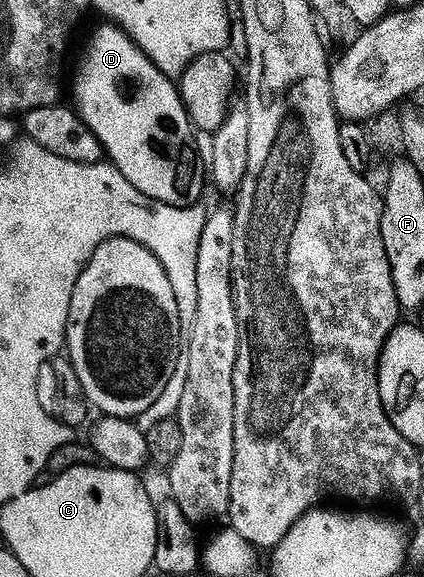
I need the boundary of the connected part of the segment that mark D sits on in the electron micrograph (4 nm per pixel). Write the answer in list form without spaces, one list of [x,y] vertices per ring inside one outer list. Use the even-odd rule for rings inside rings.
[[[114,23],[103,24],[91,35],[74,77],[72,103],[75,110],[84,125],[88,125],[92,134],[101,141],[108,159],[114,162],[111,163],[113,170],[136,185],[140,193],[150,199],[159,199],[161,203],[171,203],[174,207],[197,204],[206,183],[208,187],[208,171],[203,156],[202,159],[198,156],[198,147],[194,144],[196,128],[186,112],[177,84],[163,74],[121,27]]]

